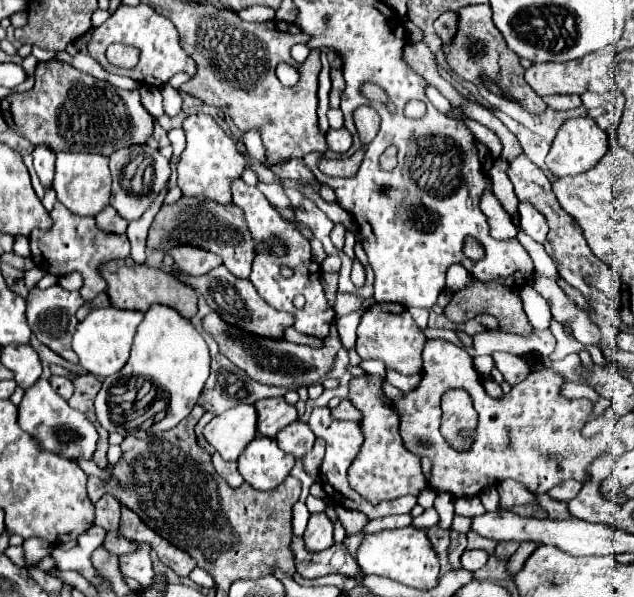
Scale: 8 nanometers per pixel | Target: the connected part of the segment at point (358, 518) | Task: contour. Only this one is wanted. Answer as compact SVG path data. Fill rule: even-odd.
M337 506L335 510L337 510L339 522L343 524L343 528L345 528L345 534L347 534L347 536L353 536L353 534L363 532L363 528L369 524L369 518L367 518L363 512L347 510L347 508L343 508L343 506Z

